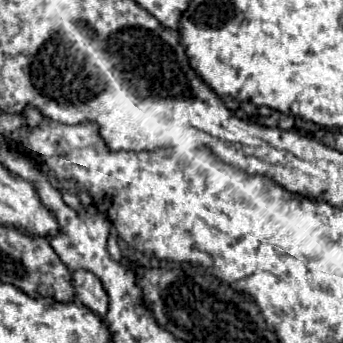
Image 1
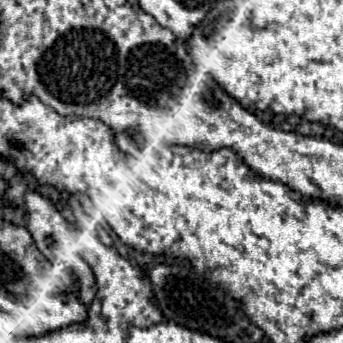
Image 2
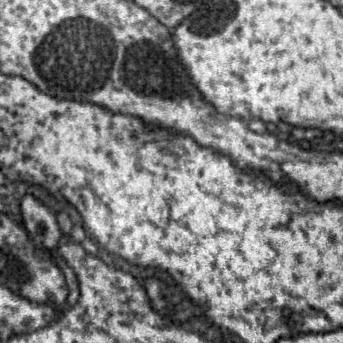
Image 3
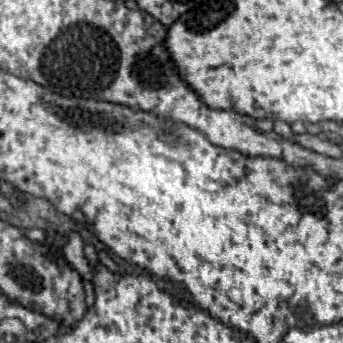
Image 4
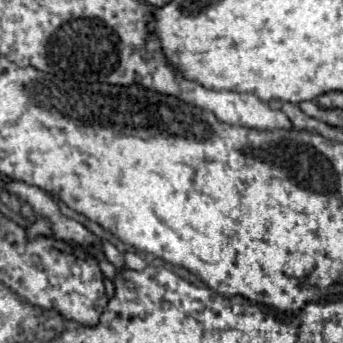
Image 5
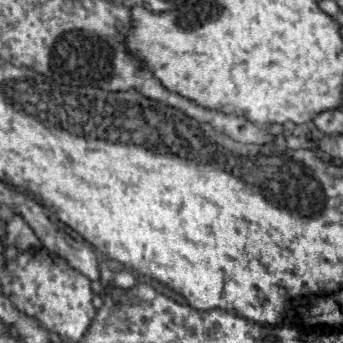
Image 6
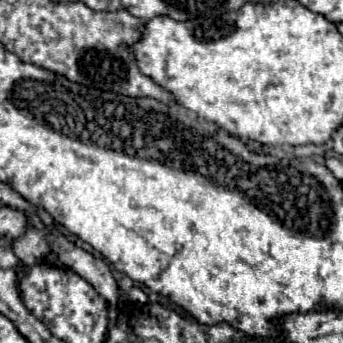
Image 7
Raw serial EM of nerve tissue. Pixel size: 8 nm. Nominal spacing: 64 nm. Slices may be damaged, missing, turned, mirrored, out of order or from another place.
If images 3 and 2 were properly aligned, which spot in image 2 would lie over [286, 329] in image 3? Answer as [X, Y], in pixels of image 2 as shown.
[304, 324]

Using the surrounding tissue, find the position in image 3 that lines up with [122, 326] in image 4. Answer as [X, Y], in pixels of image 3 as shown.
[108, 323]

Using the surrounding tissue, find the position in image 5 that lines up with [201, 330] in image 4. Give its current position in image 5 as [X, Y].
[219, 313]

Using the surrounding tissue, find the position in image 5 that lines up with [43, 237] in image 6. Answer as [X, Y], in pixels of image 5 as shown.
[56, 229]

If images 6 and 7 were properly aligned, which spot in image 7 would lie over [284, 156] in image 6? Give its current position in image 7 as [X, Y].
[299, 176]

